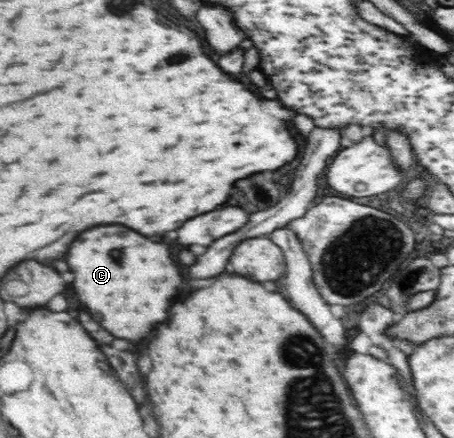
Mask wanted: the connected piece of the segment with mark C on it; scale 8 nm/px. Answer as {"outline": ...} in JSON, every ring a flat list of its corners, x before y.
{"outline":[[107,225,97,227,91,231,85,231,77,237,77,241,71,245,71,251,67,255,67,263,71,271,75,273,75,293,79,299,87,305,87,309,93,313,95,319,115,337,125,341,143,341,151,333,155,333,157,327,167,319,167,313,171,313,173,303,181,295,181,287,185,283,185,277,173,259,173,253,167,245,159,245,149,241,147,237,123,227,123,225]]}

